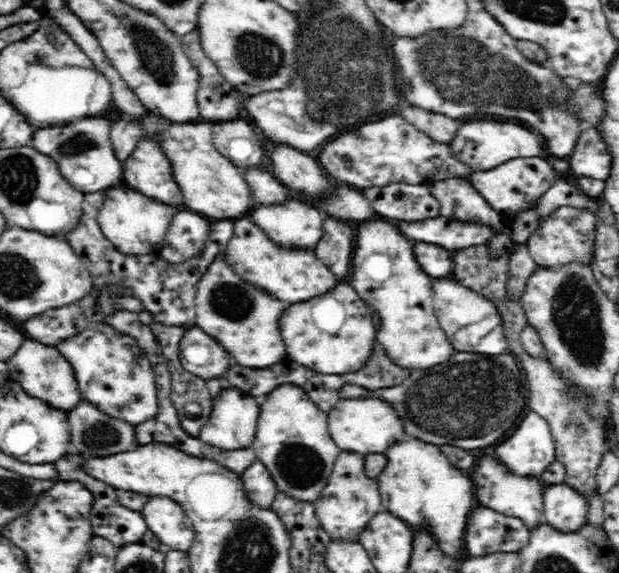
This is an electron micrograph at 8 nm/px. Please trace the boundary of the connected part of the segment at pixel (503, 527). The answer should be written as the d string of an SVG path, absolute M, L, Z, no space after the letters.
M486 506L476 508L466 528L466 550L470 556L492 552L518 552L528 544L532 529L520 518L498 514Z

